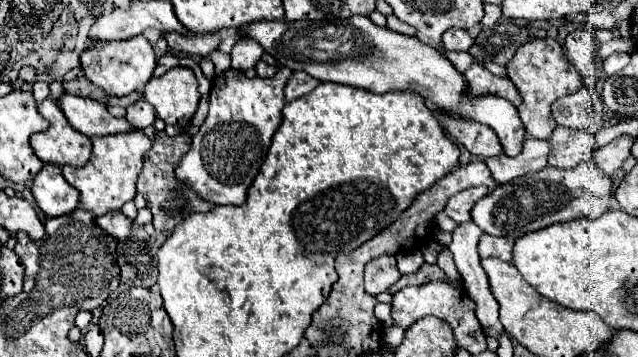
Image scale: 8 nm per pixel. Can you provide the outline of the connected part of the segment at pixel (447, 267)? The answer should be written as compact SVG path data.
M443 246L443 250L437 254L437 264L451 280L455 280L459 276L459 272L455 268L455 262L453 262L453 256L451 256L451 250L447 246Z

